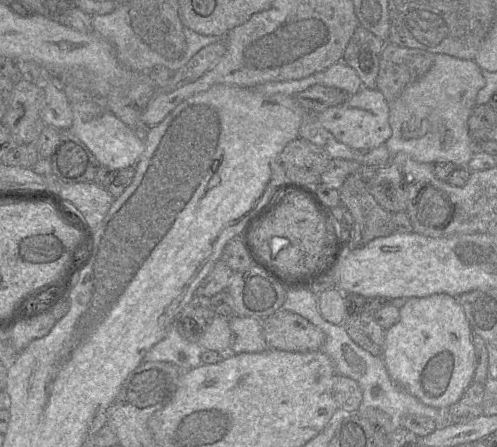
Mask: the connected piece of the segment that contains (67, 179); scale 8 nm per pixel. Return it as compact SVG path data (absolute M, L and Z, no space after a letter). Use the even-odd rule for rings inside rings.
M70 129L60 130L59 142L51 162L53 174L63 183L92 182L101 166Z

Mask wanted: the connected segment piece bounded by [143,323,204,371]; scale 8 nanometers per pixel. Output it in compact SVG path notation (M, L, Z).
M173 323L164 338L145 354L143 362L168 362L178 366L182 371L187 371L202 364L203 351L198 343L184 339Z

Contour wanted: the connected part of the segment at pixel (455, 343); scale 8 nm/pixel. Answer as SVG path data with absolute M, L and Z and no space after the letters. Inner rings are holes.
M444 293L422 298L409 298L399 309L400 319L386 330L382 360L390 378L423 404L446 411L460 400L473 382L475 373L475 349L472 329L456 297Z

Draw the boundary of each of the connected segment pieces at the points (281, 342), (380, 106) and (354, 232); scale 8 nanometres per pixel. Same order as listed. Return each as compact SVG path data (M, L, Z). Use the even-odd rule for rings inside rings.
M283 309L263 319L263 334L270 348L289 352L320 350L325 334L304 317Z
M362 87L358 93L349 96L343 104L327 108L319 113L317 118L339 142L359 151L377 148L385 144L392 135L389 103L378 89Z
M357 173L348 176L339 188L341 204L346 206L354 219L350 230L349 251L368 244L375 238L386 237L395 232L393 214L383 208L369 191Z

